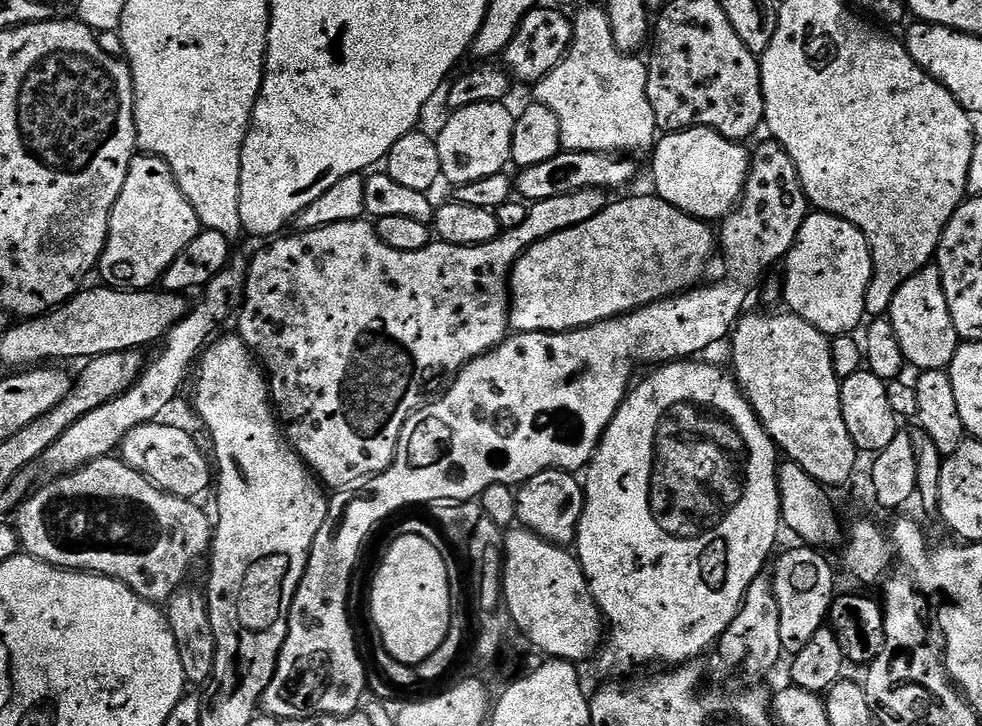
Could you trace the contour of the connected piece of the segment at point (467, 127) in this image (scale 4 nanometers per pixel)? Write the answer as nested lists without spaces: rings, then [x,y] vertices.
[[[482,102],[474,106],[457,108],[451,113],[452,117],[444,124],[440,136],[435,137],[438,146],[438,158],[442,162],[441,177],[449,180],[452,186],[459,186],[466,182],[478,182],[478,178],[490,178],[490,174],[498,174],[509,167],[512,158],[512,139],[514,138],[514,126],[516,116],[508,109],[507,103],[491,104]]]

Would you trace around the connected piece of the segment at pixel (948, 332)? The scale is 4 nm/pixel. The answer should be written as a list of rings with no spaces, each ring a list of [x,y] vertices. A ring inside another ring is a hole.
[[[935,266],[919,268],[904,285],[897,290],[892,299],[890,309],[890,321],[897,335],[898,344],[901,346],[902,354],[909,365],[916,367],[916,370],[929,372],[930,370],[944,370],[949,367],[954,358],[957,348],[962,341],[954,330],[954,322],[950,318],[950,306],[946,302],[946,294],[942,286],[940,269]]]

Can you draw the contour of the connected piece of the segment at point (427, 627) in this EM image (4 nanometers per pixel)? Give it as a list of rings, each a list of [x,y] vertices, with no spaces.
[[[405,534],[389,546],[372,580],[372,623],[397,664],[421,664],[442,646],[442,638],[450,630],[454,608],[444,554],[441,549],[430,546],[426,538]]]

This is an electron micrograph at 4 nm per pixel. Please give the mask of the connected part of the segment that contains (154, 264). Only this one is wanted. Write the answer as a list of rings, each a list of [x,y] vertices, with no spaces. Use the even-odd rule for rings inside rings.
[[[137,154],[126,174],[126,186],[114,202],[108,223],[104,253],[98,261],[98,273],[105,285],[125,290],[148,290],[163,277],[165,270],[194,242],[202,230],[201,213],[178,186],[170,166],[157,156]]]

